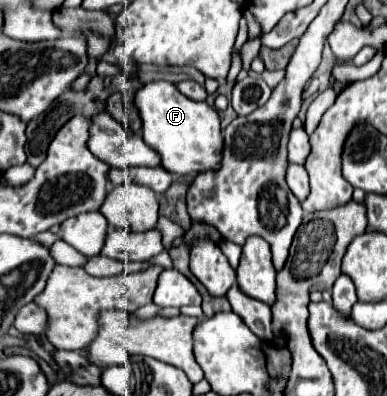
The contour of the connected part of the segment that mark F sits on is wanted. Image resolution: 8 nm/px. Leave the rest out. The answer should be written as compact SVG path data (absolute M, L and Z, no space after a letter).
M153 80L143 84L133 98L141 116L143 140L161 156L161 166L179 176L197 174L217 168L221 162L221 126L215 108L207 102L193 102L183 96L175 84L167 80Z

